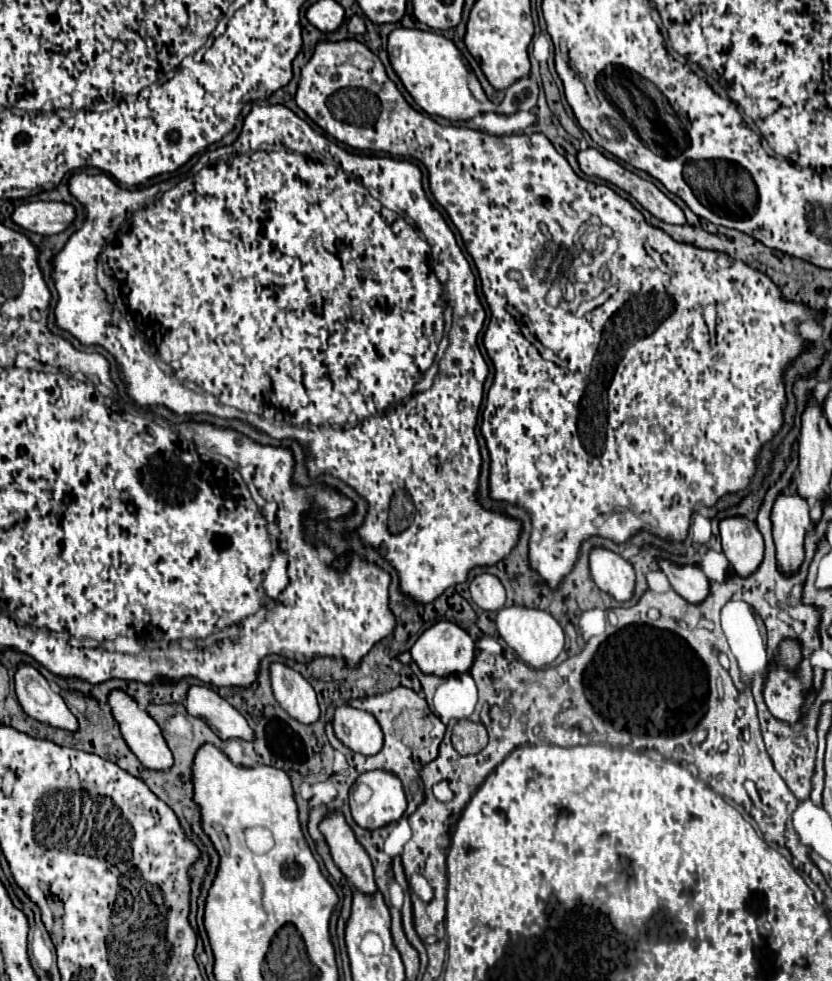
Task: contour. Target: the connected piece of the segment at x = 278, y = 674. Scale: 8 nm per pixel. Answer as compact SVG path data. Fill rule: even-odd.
M272 662L270 682L274 698L290 716L294 716L304 724L312 724L318 720L320 708L316 692L296 670L292 670L282 662Z

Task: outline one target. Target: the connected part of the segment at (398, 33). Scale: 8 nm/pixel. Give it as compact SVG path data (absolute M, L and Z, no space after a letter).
M396 28L388 36L386 50L402 86L408 90L414 102L430 116L442 116L448 120L468 120L482 112L504 113L500 112L500 104L492 104L486 98L476 74L466 64L462 52L448 38L430 30L426 32L416 28Z

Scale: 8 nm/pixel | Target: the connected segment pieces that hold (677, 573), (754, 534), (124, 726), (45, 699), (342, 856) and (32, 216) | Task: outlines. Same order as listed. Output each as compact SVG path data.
M658 560L658 566L666 574L672 588L680 596L690 600L692 604L700 604L708 596L710 584L698 564L678 564L676 566L670 560Z
M728 516L720 520L722 550L738 576L756 572L764 554L764 540L756 522L744 516Z
M112 688L110 694L108 694L108 706L110 706L110 712L116 720L116 724L120 726L120 732L122 732L122 738L124 742L128 744L128 748L136 754L136 758L146 766L146 768L152 768L152 770L164 770L164 768L170 768L170 748L166 748L166 742L162 738L162 730L160 726L152 720L152 716L146 712L146 710L140 710L138 702L126 694L122 688Z
M18 664L14 674L16 682L16 696L24 708L24 712L44 724L64 728L64 730L78 730L78 720L68 710L60 694L54 694L48 680L30 664Z
M340 810L328 812L322 818L318 828L326 838L326 844L330 846L330 854L332 854L336 866L350 880L350 884L356 890L366 892L366 894L376 892L370 856L366 854L362 844L356 840L344 814Z
M24 202L14 208L12 222L34 234L60 234L74 220L74 208L64 202Z

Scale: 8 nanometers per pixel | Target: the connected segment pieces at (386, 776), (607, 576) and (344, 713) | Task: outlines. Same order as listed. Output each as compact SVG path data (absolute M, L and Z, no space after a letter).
M370 770L370 772L360 774L356 778L354 786L350 788L348 800L350 800L352 818L356 820L356 824L362 828L368 828L368 830L374 830L374 828L380 828L380 826L400 820L400 816L406 810L404 786L402 786L400 778L390 770Z
M594 546L590 550L590 576L600 590L624 602L634 590L634 568L618 552L604 546Z
M340 704L332 708L332 728L336 738L358 754L376 754L382 748L382 730L366 710Z

